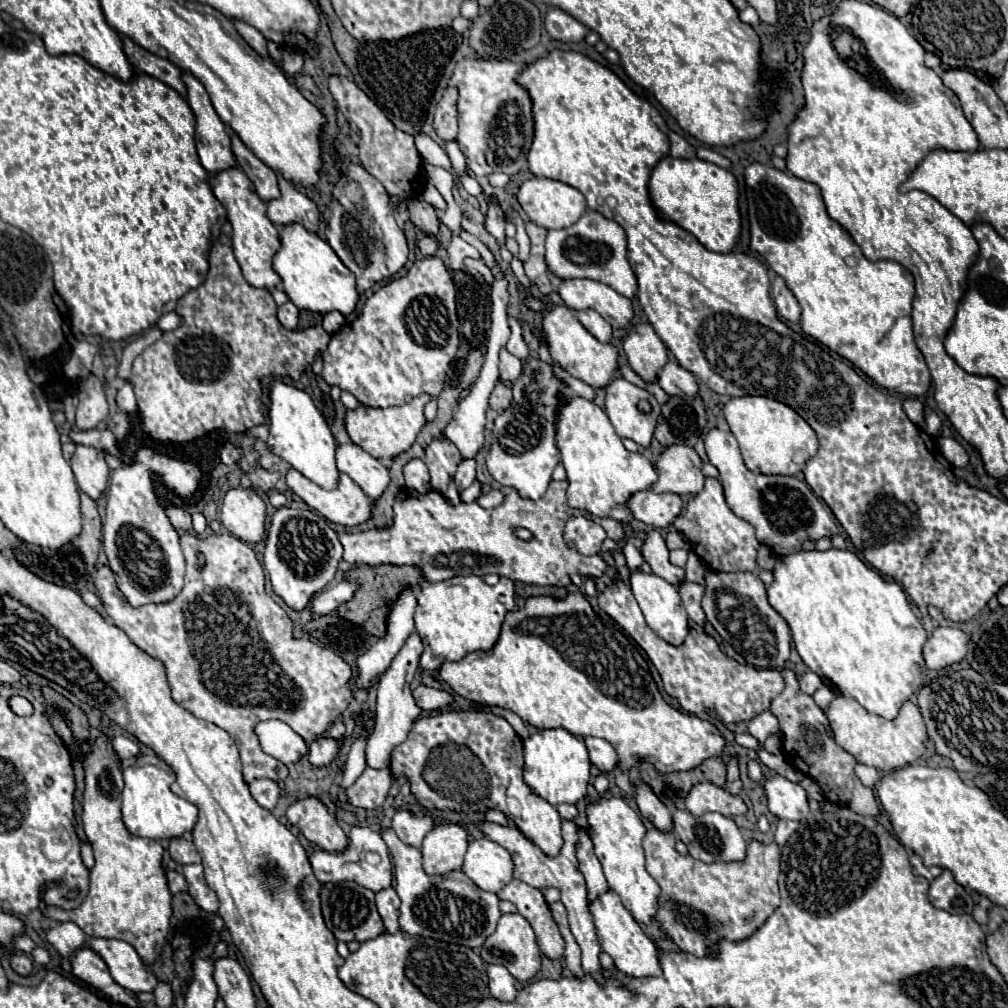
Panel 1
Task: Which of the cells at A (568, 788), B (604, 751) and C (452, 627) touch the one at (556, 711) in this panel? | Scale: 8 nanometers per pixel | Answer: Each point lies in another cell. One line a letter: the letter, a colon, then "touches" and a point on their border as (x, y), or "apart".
A: touches (564, 728)
B: touches (607, 741)
C: touches (479, 650)

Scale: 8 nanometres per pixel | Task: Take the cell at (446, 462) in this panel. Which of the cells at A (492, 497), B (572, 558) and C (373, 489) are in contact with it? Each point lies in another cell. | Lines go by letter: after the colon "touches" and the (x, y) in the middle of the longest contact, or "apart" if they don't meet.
A: apart
B: touches (438, 491)
C: apart

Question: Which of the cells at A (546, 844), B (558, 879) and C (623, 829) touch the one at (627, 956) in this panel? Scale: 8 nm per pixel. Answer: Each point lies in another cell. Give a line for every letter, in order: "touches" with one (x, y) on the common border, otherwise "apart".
A: apart
B: touches (595, 926)
C: touches (623, 905)

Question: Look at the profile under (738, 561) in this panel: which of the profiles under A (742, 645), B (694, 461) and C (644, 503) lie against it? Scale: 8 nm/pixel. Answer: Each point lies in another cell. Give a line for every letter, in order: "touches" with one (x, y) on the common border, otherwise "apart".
A: touches (733, 572)
B: touches (702, 489)
C: touches (678, 515)

